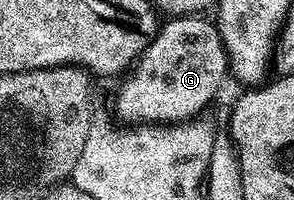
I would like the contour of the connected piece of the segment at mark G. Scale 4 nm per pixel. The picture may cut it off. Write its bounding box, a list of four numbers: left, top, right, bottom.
[115,17,229,125]

